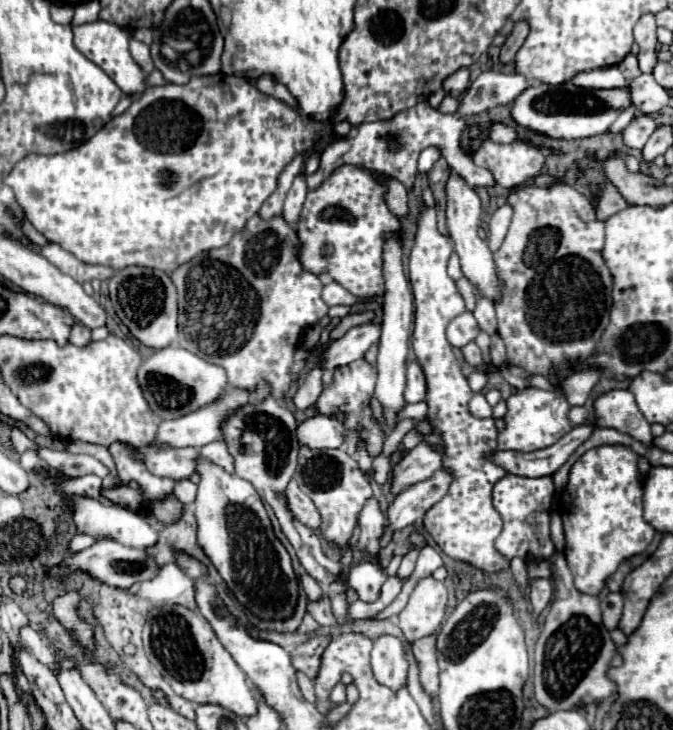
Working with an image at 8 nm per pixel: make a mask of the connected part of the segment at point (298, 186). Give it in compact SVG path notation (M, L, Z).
M299 174L285 198L285 208L283 208L283 218L287 224L295 224L299 220L301 214L301 206L305 202L305 194L307 194L307 186L305 186L305 178L303 174Z

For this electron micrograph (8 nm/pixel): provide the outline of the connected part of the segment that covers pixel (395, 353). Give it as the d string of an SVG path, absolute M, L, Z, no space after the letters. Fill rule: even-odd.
M387 234L385 242L385 280L387 292L383 296L383 328L379 340L379 354L377 354L377 386L375 398L383 408L385 424L395 428L399 422L399 412L407 406L403 398L405 390L405 370L407 370L407 354L409 354L409 330L411 330L411 314L413 314L413 294L403 274L403 260L401 260L401 242L397 234Z

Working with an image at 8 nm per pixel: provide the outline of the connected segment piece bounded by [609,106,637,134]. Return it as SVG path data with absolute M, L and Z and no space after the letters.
M631 106L629 110L625 110L625 112L623 112L623 114L621 114L621 116L619 116L611 126L609 126L609 132L611 132L611 134L619 134L619 132L621 132L629 122L631 122L631 118L633 118L635 112L637 112L637 110L635 110L633 106Z

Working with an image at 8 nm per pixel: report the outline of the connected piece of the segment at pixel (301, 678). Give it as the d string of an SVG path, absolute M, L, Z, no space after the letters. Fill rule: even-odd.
M297 672L297 682L299 682L299 688L303 692L303 696L309 700L309 702L315 702L315 692L313 692L313 680L307 678L303 672Z

